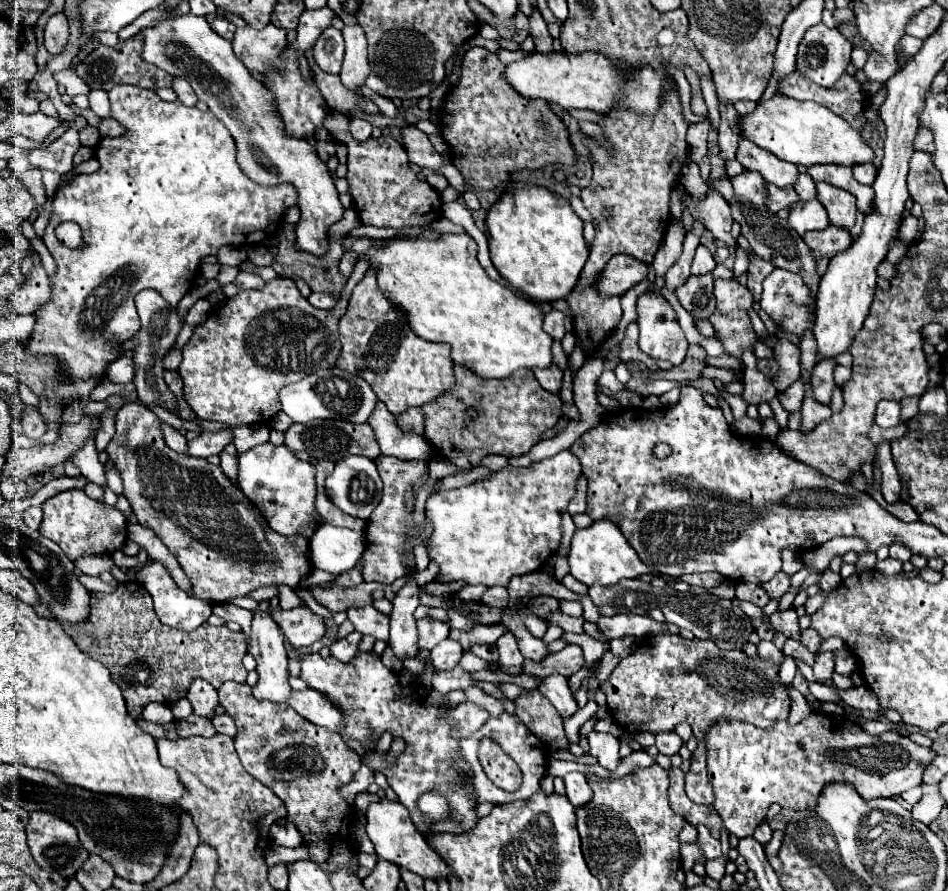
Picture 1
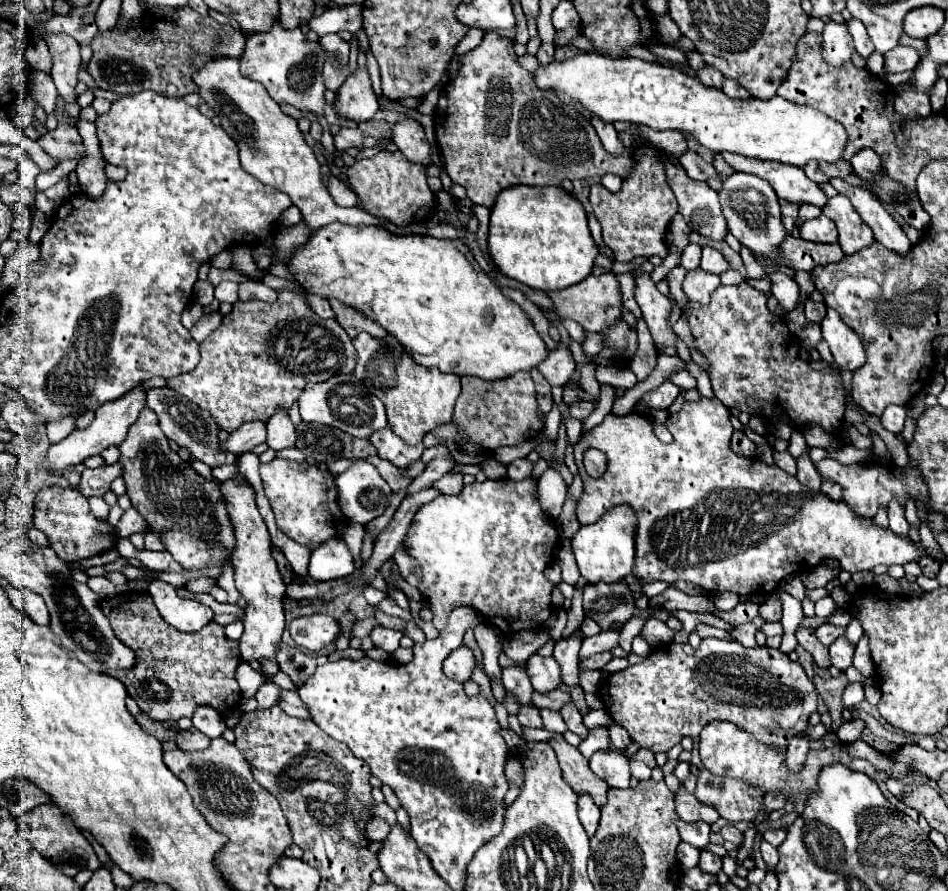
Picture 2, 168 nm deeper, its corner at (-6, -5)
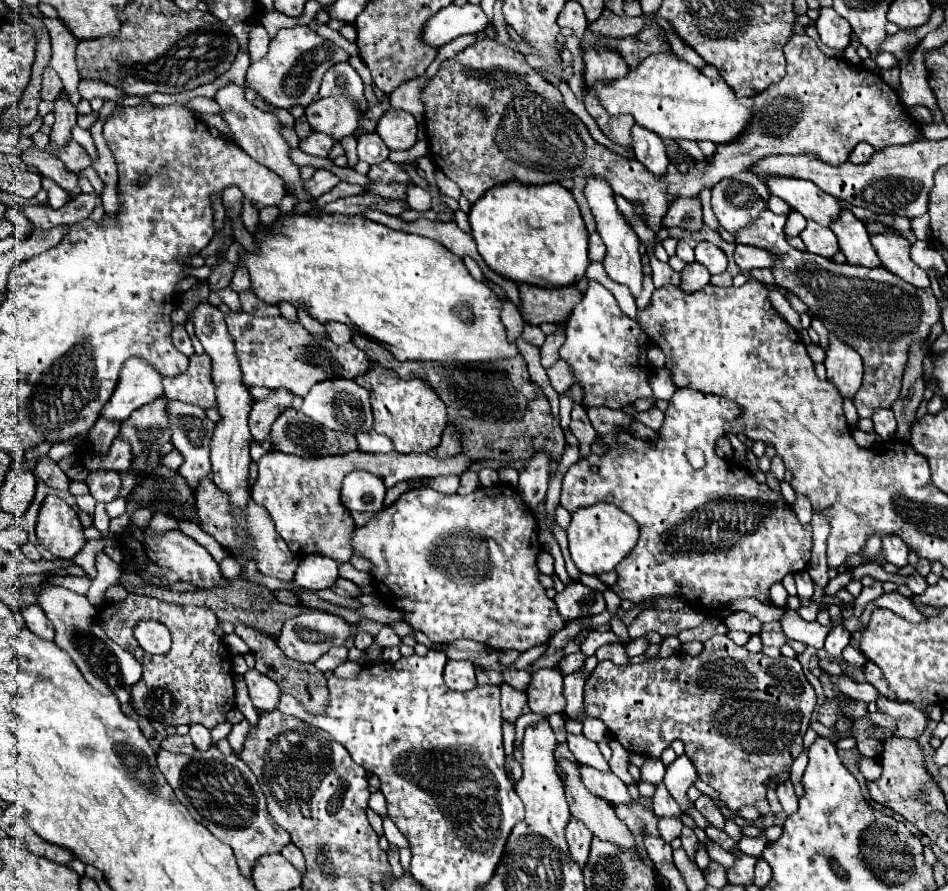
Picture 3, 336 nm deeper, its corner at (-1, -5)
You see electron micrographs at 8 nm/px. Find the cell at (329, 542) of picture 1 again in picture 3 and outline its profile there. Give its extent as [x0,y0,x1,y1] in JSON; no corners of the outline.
[294,555,338,591]

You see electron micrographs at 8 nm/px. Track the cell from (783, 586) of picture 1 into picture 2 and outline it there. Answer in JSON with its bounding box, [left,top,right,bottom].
[759,593,781,621]

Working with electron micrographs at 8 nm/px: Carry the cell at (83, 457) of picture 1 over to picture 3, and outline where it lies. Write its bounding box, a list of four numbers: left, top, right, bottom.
[94,503,110,537]

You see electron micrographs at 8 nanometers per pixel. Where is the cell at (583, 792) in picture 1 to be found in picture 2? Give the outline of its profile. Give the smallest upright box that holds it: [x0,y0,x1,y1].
[579,795,601,837]

